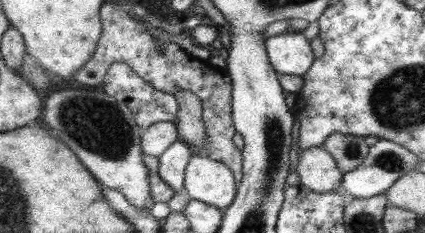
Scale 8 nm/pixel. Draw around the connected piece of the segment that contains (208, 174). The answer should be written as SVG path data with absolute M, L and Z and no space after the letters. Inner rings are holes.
M193 152L185 169L184 191L197 201L227 209L237 193L233 172L223 162Z

